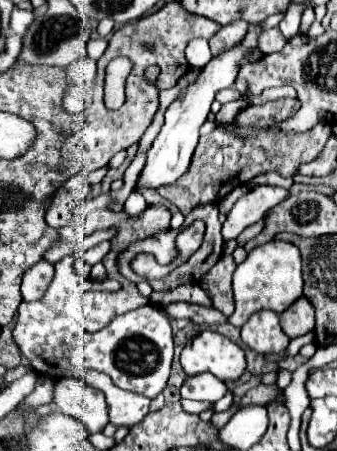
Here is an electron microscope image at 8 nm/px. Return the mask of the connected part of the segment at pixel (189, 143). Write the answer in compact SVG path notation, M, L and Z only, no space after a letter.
M259 24L251 26L241 44L237 44L235 48L231 46L231 48L223 50L219 56L211 58L209 64L205 68L201 68L197 80L193 84L189 84L187 88L183 88L179 92L177 100L171 102L171 106L165 112L165 124L163 124L161 132L157 134L157 138L153 140L151 148L147 150L147 162L139 174L139 188L159 190L161 186L169 186L169 184L177 182L177 178L181 178L183 172L189 170L191 156L193 156L197 140L199 140L199 128L203 126L203 122L207 120L207 116L211 112L211 104L215 102L215 94L219 90L231 88L235 84L235 78L241 70L241 64L247 60L247 56L253 50L257 50L257 40L259 40L261 32L263 30Z

